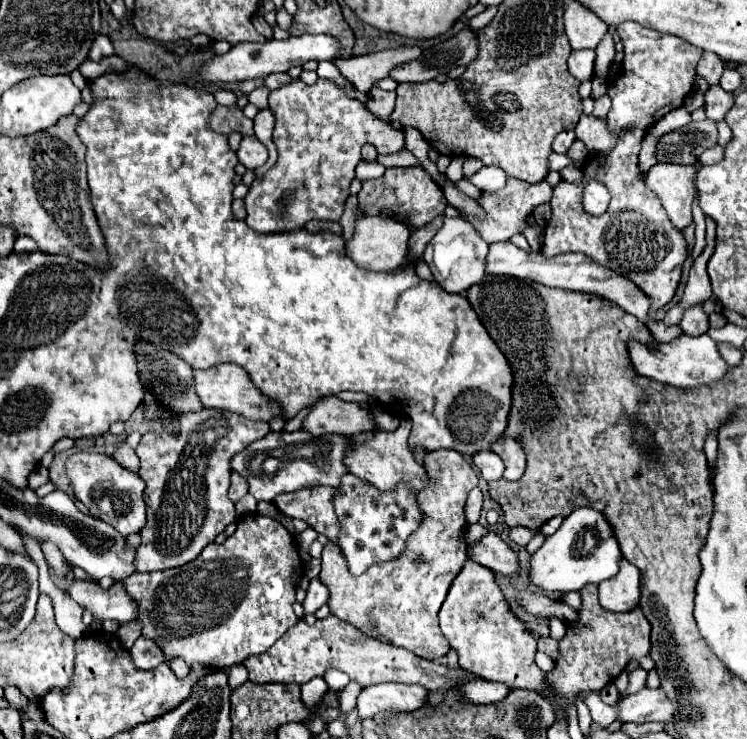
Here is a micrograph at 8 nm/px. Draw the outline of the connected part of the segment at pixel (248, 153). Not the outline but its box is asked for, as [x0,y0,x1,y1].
[237,137,267,169]

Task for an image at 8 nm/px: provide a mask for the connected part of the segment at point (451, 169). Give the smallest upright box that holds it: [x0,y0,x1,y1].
[446,157,464,182]

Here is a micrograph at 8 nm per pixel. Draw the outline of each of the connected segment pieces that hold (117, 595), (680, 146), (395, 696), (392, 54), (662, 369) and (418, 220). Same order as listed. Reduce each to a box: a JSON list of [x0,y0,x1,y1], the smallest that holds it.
[[67,579,137,623],[657,121,717,165],[357,683,427,719],[334,45,421,95],[629,333,729,389],[359,167,447,229]]

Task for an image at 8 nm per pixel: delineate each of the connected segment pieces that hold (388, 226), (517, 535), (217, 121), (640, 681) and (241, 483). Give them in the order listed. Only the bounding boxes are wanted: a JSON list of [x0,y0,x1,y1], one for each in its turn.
[[345,217,409,271],[511,529,539,545],[209,105,253,135],[627,667,647,695],[229,473,247,503]]

